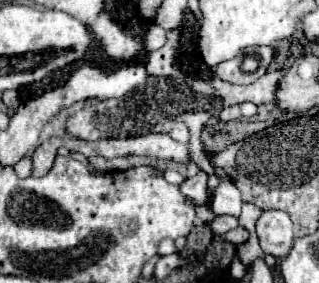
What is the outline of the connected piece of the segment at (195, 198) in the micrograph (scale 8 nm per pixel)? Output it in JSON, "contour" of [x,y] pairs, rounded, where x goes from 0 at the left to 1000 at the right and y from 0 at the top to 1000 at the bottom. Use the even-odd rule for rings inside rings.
{"contour":[[[621,608],[614,622],[583,629],[558,664],[564,664],[564,678],[592,707],[602,707],[602,714],[646,721],[646,707],[652,707],[652,664],[646,664],[652,629],[655,622],[646,622],[639,608]]]}

